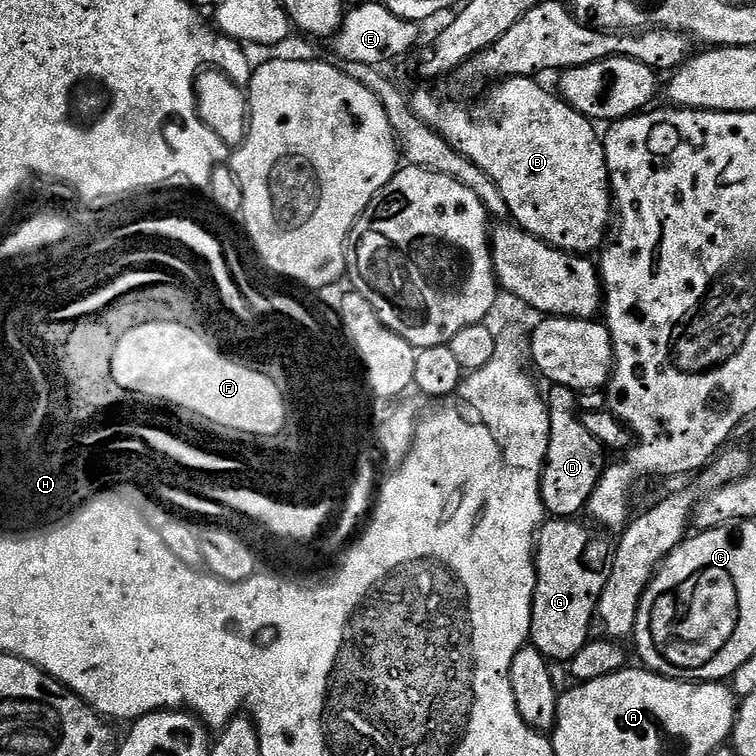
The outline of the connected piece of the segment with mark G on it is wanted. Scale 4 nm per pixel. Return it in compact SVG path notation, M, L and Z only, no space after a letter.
M552 518L540 525L540 531L536 538L536 547L534 549L534 563L536 566L536 589L534 590L534 598L532 599L532 634L530 637L531 647L537 648L542 655L550 662L557 662L556 660L564 660L570 662L578 654L584 646L590 641L593 635L592 624L594 628L594 621L597 619L596 607L602 598L602 590L606 590L606 582L610 582L610 570L612 563L616 557L617 541L612 540L600 528L591 528L588 524L579 524L581 521L576 518Z

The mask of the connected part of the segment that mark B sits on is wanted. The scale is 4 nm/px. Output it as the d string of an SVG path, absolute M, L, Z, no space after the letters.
M530 76L501 79L487 93L485 117L475 116L470 109L459 108L456 104L440 104L439 98L432 92L411 93L410 103L419 120L425 120L433 132L437 132L463 156L470 158L470 162L474 162L474 166L478 166L478 170L482 170L491 178L494 186L498 186L498 194L502 194L508 216L517 228L564 252L599 253L609 239L608 223L614 220L612 185L608 179L604 141L601 133L596 133L597 125L593 121L571 108L559 95L551 96L538 81Z

